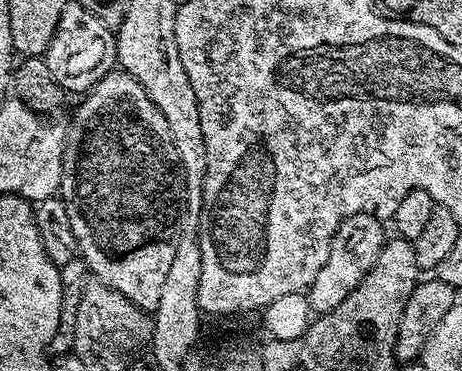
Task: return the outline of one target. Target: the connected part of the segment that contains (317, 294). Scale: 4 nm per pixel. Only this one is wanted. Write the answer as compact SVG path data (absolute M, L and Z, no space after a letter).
M361 212L352 214L340 222L336 234L332 238L332 246L328 250L328 262L320 266L320 274L316 274L308 289L310 307L315 313L331 312L360 286L360 282L372 270L380 250L385 246L388 233L382 229L383 221L377 216Z

